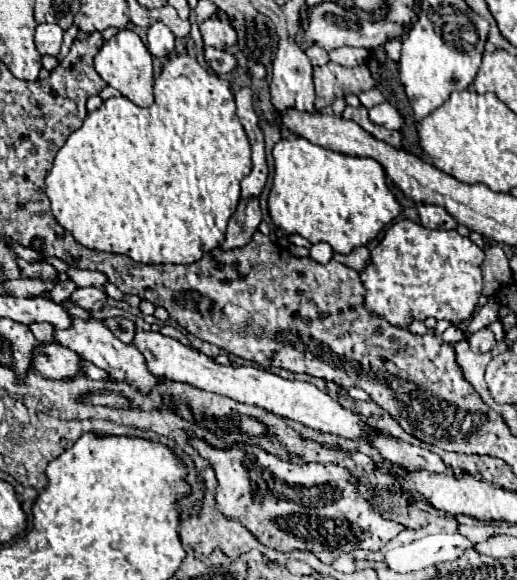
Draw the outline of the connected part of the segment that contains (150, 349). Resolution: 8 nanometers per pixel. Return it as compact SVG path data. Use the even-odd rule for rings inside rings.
M137 330L135 332L135 340L131 342L131 346L135 346L145 362L147 368L151 370L151 374L155 376L163 376L169 380L177 380L177 382L187 382L195 388L201 390L209 390L227 398L233 398L237 402L243 404L253 404L259 408L265 408L277 416L301 422L305 426L311 426L315 430L321 432L331 432L343 438L351 438L351 440L367 440L367 436L373 434L371 428L365 426L365 418L353 414L347 408L341 408L337 402L333 402L325 392L321 392L317 386L307 384L307 382L295 382L295 380L285 380L277 374L271 374L263 368L255 368L255 366L223 366L217 364L213 358L205 356L203 352L189 348L185 344L181 344L175 338L167 338L159 332L145 332L145 330Z

